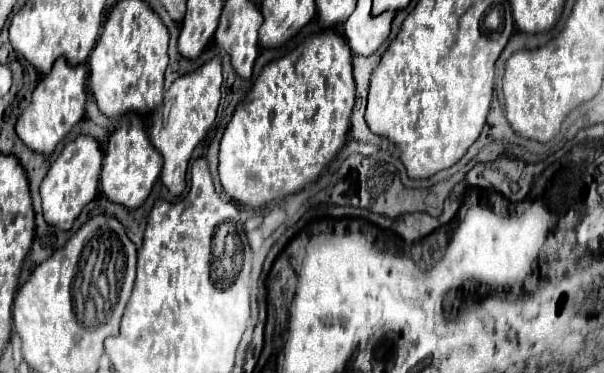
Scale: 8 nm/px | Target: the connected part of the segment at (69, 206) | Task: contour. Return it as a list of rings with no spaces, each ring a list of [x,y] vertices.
[[[80,135],[72,143],[68,143],[58,159],[48,169],[42,185],[40,185],[40,197],[42,197],[42,211],[46,223],[68,231],[74,223],[74,219],[80,215],[82,207],[90,203],[98,193],[98,181],[100,181],[100,169],[102,169],[102,149],[90,135]]]

